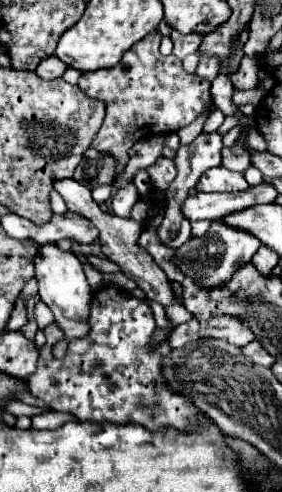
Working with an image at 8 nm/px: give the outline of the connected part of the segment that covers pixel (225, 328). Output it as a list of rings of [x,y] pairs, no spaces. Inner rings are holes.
[[[216,315],[212,319],[192,319],[188,323],[178,325],[170,333],[168,345],[172,349],[178,349],[178,347],[184,347],[184,343],[202,339],[202,337],[222,337],[222,339],[228,339],[228,343],[236,343],[236,345],[254,341],[254,333],[250,331],[244,319],[234,315]]]

